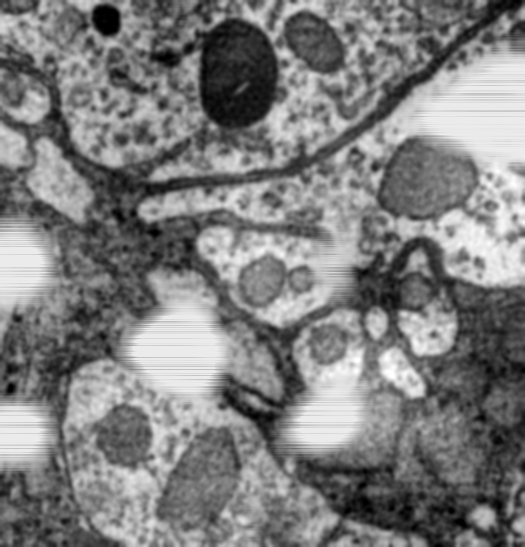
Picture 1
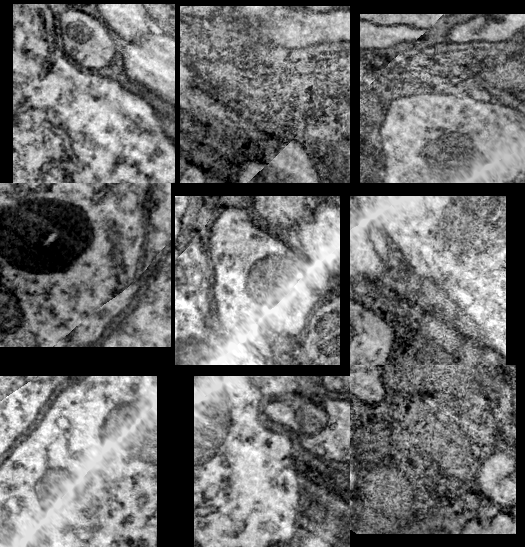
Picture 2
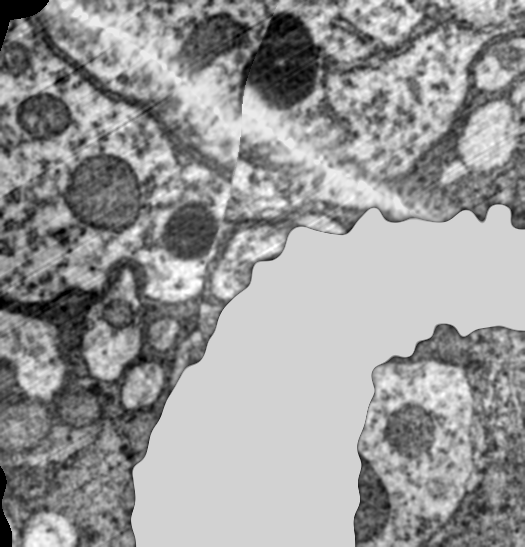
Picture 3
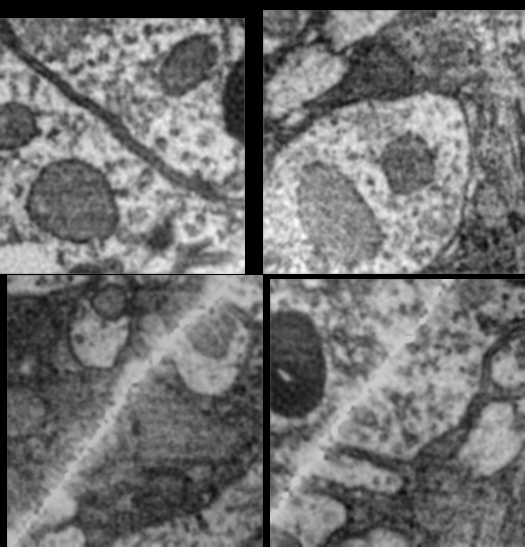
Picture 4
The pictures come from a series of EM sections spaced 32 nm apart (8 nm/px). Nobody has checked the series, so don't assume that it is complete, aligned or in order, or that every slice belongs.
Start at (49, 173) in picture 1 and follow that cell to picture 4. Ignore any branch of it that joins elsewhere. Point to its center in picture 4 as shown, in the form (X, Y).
(496, 439)

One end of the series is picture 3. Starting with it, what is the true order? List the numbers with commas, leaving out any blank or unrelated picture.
3, 2, 4, 1

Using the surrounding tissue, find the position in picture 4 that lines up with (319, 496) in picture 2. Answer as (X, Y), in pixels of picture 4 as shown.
(33, 316)

